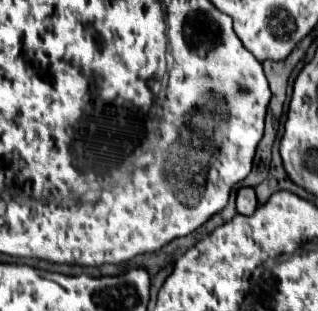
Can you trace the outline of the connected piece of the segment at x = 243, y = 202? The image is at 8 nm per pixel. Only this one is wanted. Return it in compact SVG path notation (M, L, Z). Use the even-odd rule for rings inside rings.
M241 188L237 192L237 212L243 216L251 216L257 208L257 198L255 198L255 190L253 188Z

